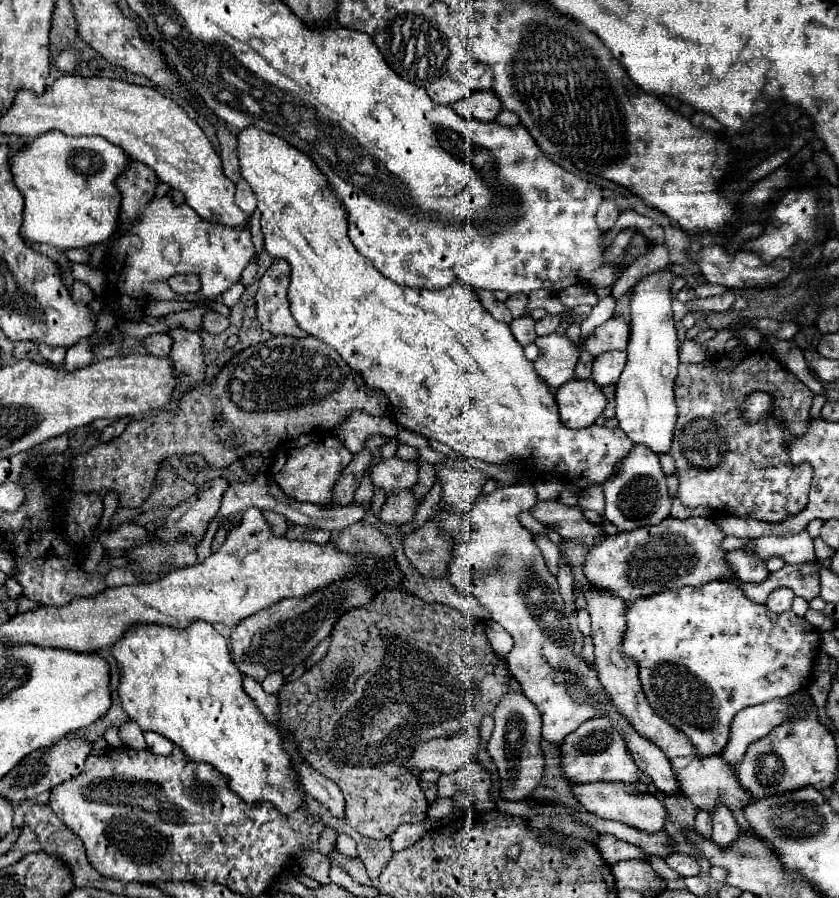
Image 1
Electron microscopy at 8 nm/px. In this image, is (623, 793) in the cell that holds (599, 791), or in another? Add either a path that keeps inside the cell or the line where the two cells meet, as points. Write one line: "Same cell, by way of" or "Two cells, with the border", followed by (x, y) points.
Same cell, by way of (612, 790)

